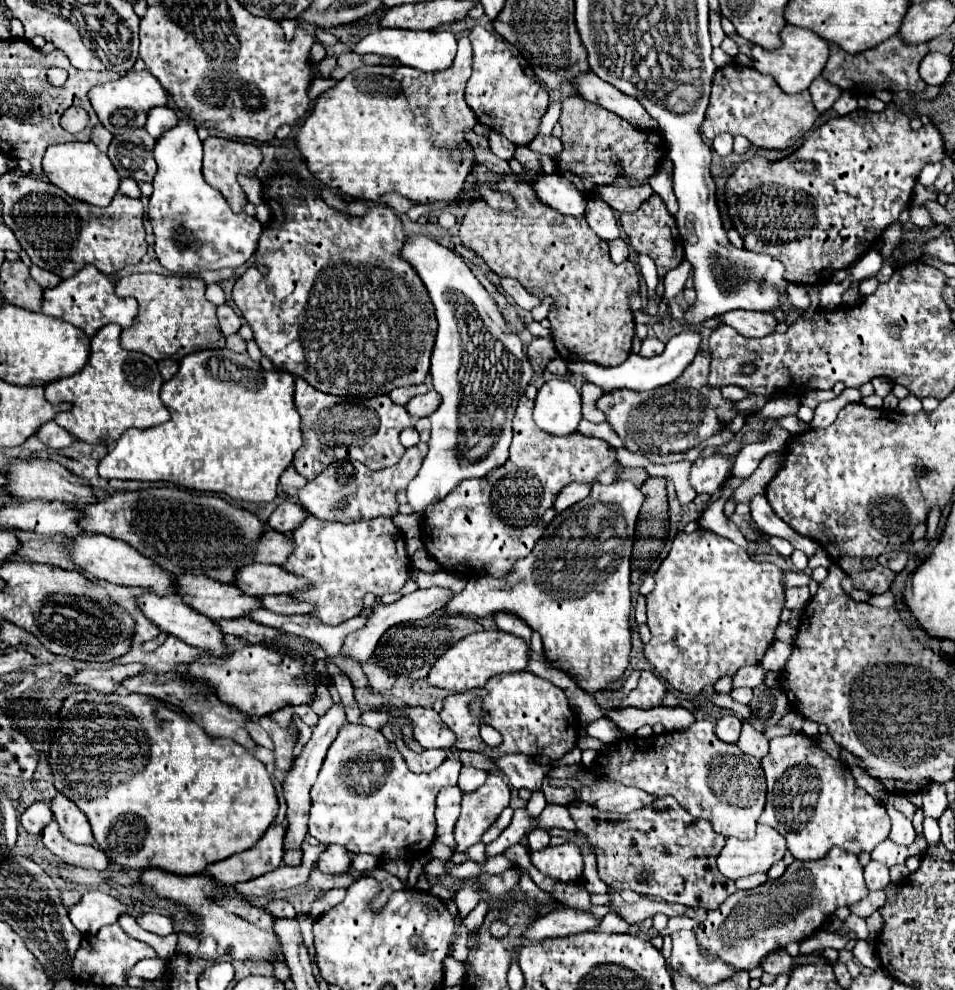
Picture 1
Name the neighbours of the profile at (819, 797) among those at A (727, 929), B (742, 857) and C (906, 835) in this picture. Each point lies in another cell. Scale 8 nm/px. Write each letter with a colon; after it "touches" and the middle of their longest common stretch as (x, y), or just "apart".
A: touches (827, 853)
B: touches (776, 831)
C: touches (888, 817)

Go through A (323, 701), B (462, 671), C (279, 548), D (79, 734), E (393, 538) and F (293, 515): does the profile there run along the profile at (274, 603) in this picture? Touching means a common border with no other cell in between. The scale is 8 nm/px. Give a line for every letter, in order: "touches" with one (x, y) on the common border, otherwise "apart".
A: apart
B: apart
C: apart
D: apart
E: touches (304, 600)
F: apart

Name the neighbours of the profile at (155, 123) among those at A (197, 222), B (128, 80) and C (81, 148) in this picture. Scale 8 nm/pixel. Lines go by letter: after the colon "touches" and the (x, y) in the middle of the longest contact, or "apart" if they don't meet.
A: touches (169, 129)
B: touches (151, 109)
C: apart

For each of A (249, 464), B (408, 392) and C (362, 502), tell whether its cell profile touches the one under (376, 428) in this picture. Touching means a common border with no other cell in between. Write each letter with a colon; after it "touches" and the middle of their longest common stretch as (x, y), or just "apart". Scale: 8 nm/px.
A: touches (299, 421)
B: touches (395, 402)
C: touches (361, 462)

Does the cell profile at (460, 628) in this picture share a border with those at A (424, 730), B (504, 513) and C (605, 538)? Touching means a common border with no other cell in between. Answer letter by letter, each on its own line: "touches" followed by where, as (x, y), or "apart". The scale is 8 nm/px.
A: apart
B: apart
C: touches (458, 614)

